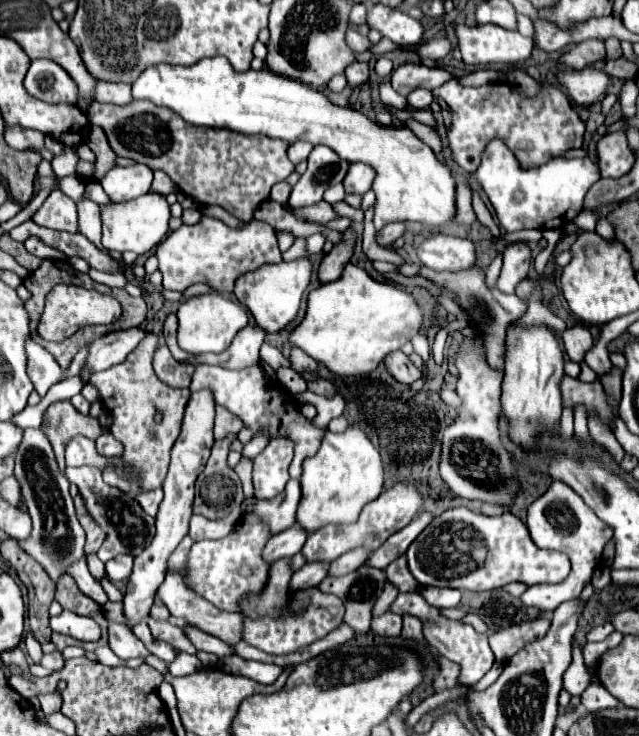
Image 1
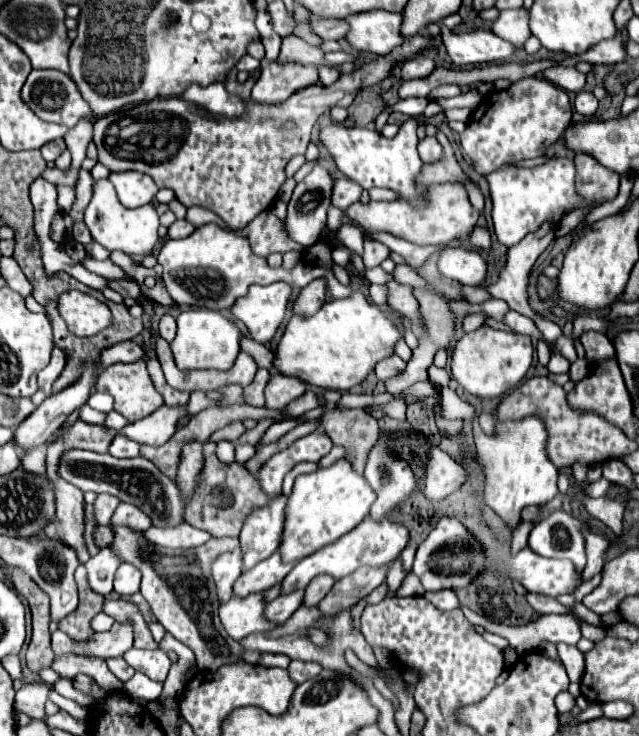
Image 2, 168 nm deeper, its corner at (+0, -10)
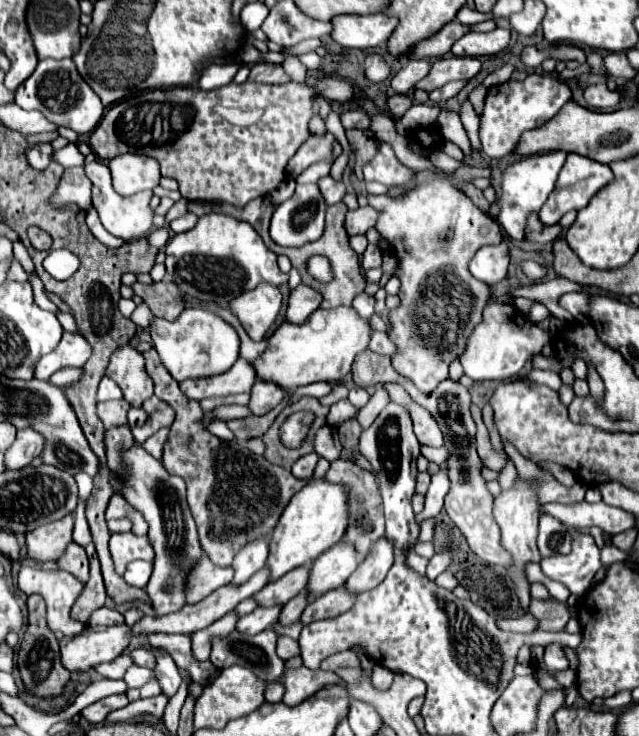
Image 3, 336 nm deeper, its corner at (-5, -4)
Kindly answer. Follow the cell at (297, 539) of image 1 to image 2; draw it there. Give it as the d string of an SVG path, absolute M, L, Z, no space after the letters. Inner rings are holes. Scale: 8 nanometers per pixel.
M274 552L270 558L256 564L252 570L240 574L240 578L234 582L234 596L246 598L250 594L258 594L280 584L284 576L292 570L292 566L294 564L284 564L280 560L280 554Z

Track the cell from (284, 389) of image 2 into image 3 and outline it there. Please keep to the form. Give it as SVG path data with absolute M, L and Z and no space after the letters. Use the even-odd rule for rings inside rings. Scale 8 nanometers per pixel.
M257 378L255 384L253 384L253 390L251 390L249 408L251 408L253 414L263 416L263 414L267 414L269 410L273 410L275 406L279 406L287 394L289 394L289 392L283 390L279 384L275 384L275 382L265 382L265 380Z

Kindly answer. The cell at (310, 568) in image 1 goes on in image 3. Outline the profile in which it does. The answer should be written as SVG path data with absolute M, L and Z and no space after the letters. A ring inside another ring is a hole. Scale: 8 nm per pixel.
M259 606L251 614L247 614L239 620L237 630L243 634L263 632L265 628L271 628L279 620L279 614L281 614L281 606L269 606L269 608Z

